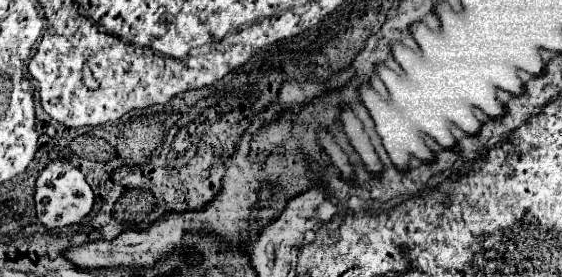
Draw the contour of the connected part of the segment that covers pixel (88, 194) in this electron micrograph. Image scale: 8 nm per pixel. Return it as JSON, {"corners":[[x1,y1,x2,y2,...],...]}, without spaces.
{"corners":[[53,161,45,167,35,183,35,207,39,221,47,229,57,229,65,225,75,225,83,217,87,217,95,207,95,195,77,167,73,167,69,161]]}

